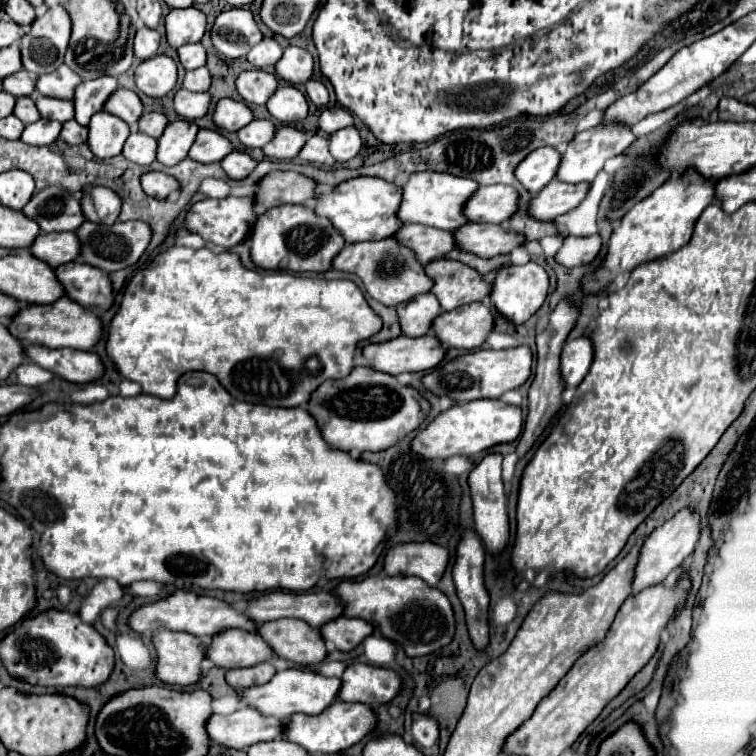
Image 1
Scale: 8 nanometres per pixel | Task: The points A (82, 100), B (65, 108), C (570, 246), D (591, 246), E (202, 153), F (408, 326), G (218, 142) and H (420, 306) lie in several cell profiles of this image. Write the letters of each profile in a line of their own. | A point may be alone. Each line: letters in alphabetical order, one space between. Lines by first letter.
A
B
C D
E G
F H

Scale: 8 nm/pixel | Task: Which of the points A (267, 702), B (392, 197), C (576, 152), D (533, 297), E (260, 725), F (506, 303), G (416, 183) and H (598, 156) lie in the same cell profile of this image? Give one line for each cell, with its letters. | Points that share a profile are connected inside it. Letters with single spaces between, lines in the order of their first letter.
A
B
C H
D F
E
G

